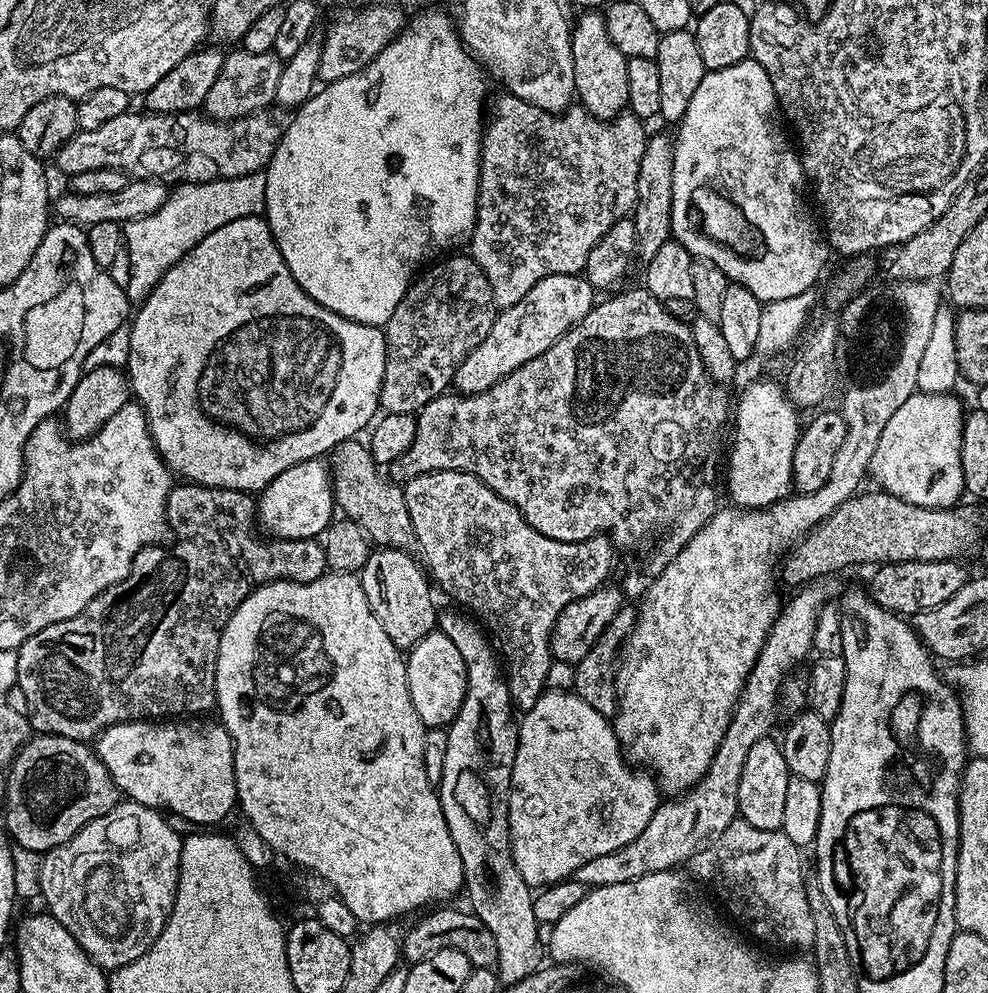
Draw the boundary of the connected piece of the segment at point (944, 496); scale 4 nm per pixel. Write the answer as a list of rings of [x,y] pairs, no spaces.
[[[918,390],[913,396],[906,398],[906,402],[902,402],[902,406],[894,410],[890,422],[882,426],[882,438],[878,438],[878,446],[874,449],[874,456],[870,458],[868,476],[876,479],[883,491],[914,506],[951,508],[959,505],[960,496],[965,495],[962,474],[962,430],[965,415],[966,408],[960,405],[956,394],[930,394]]]

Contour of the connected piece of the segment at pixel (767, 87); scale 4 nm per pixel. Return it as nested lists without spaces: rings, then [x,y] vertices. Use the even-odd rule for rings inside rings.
[[[746,59],[734,66],[726,66],[726,70],[717,72],[705,71],[702,83],[694,98],[690,98],[690,110],[686,110],[683,120],[678,125],[678,131],[674,136],[674,206],[672,207],[672,235],[671,239],[677,240],[682,246],[686,246],[688,253],[697,261],[705,264],[718,266],[722,274],[733,284],[740,284],[750,294],[754,294],[761,302],[770,300],[781,300],[782,298],[794,298],[794,294],[815,289],[816,279],[824,268],[824,263],[830,257],[830,248],[822,235],[822,228],[819,223],[812,224],[812,216],[804,205],[804,192],[806,196],[806,168],[802,163],[802,157],[795,147],[788,145],[789,133],[786,131],[785,121],[782,119],[780,103],[776,100],[774,86],[770,82],[770,74],[754,59]],[[688,214],[704,214],[698,220],[690,218]]]

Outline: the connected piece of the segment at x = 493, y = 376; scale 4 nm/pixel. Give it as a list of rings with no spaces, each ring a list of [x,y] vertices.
[[[554,274],[550,278],[542,278],[514,306],[497,311],[496,321],[490,326],[490,334],[478,342],[470,354],[458,366],[454,388],[457,393],[471,394],[490,390],[502,378],[506,378],[514,370],[518,370],[526,362],[538,358],[538,354],[546,354],[558,338],[565,336],[572,327],[582,322],[586,314],[590,314],[593,304],[597,303],[598,293],[590,286],[590,282],[580,274]]]

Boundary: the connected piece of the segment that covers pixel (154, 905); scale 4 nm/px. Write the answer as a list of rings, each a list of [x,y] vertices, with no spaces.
[[[125,799],[123,802],[117,803],[116,807],[111,808],[106,814],[102,814],[86,826],[82,826],[82,830],[78,830],[78,834],[74,834],[74,838],[70,838],[62,846],[43,853],[40,890],[42,901],[44,900],[43,907],[51,912],[54,918],[58,918],[58,922],[62,922],[62,926],[66,926],[66,930],[70,930],[70,934],[74,934],[78,946],[82,946],[82,950],[99,968],[115,970],[126,966],[130,962],[134,962],[134,958],[142,958],[142,954],[146,954],[146,950],[150,950],[150,946],[154,946],[158,934],[162,934],[162,930],[170,918],[172,907],[176,901],[176,887],[180,881],[180,859],[183,845],[181,833],[175,832],[157,809],[147,808],[141,804],[135,804],[130,799]]]

